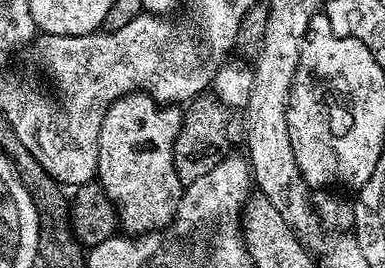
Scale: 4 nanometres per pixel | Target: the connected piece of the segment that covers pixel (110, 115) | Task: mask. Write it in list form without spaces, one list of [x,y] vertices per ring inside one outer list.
[[[143,93],[124,95],[114,100],[102,121],[98,182],[116,204],[119,226],[131,236],[161,231],[176,218],[182,184],[172,162],[176,138],[183,124],[184,117],[179,106],[159,103],[152,96]]]

